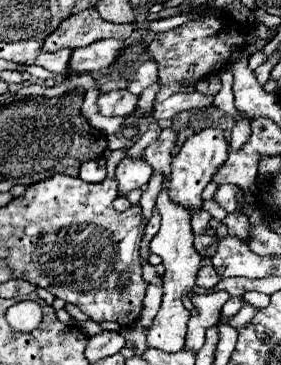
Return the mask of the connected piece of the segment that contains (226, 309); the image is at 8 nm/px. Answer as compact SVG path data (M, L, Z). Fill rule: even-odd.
M229 298L227 302L225 302L225 306L223 306L223 318L231 318L231 316L235 316L239 310L241 310L241 306L243 306L243 300L241 298Z

